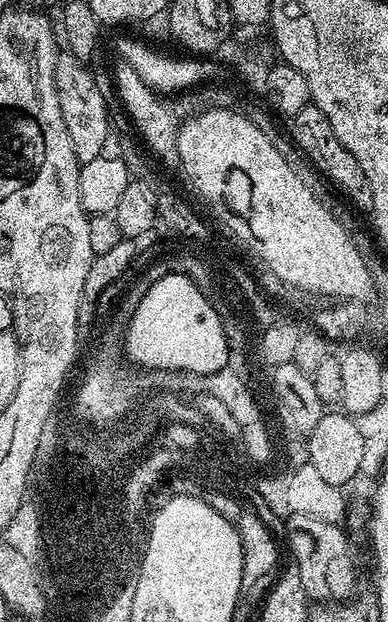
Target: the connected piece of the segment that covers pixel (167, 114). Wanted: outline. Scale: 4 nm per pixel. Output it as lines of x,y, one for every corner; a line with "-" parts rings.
119,62
117,66
118,68
114,71
114,83
118,86
118,99
122,102
127,117
134,122
139,137
146,142
145,150
151,156
154,154
160,162
177,168
179,166
177,137
182,123
186,119
193,119
199,113
200,106
198,106
197,97
192,95
194,93
158,94
149,88
140,79
136,70
130,68
127,63

